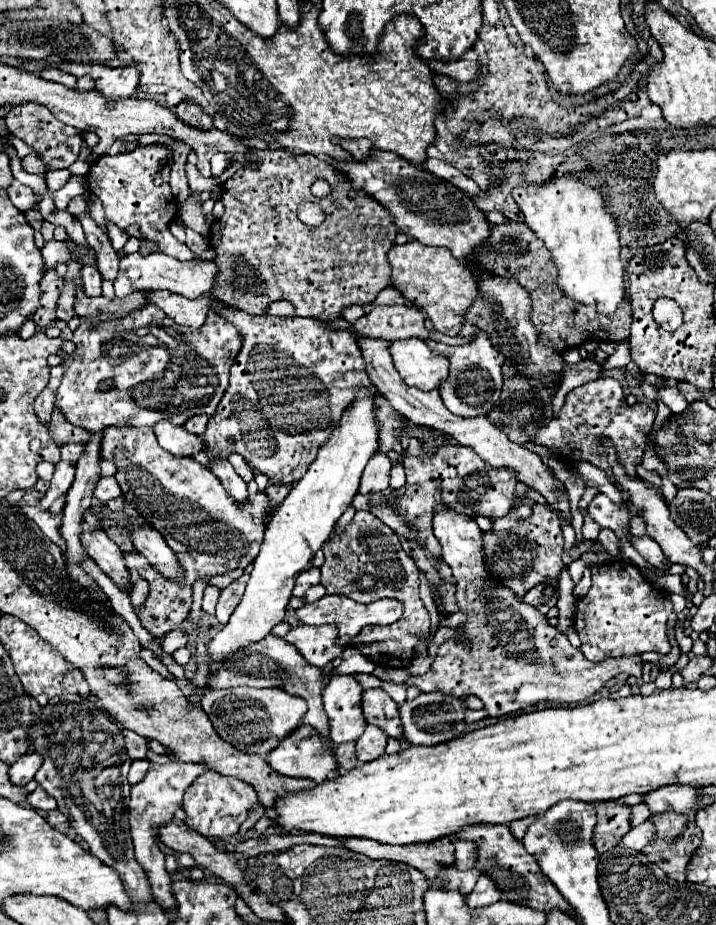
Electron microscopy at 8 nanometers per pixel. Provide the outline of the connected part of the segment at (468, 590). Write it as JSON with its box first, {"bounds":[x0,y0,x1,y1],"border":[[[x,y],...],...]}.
{"bounds":[411,506,643,720],"border":[[[437,506],[437,512],[433,516],[433,532],[443,546],[445,564],[453,570],[455,588],[457,588],[455,600],[459,612],[467,614],[467,620],[457,628],[461,634],[459,640],[449,638],[439,646],[429,672],[411,678],[411,682],[421,692],[441,692],[443,696],[457,696],[457,698],[475,694],[483,700],[485,704],[483,710],[487,710],[489,718],[503,720],[515,710],[535,706],[541,702],[561,702],[561,704],[581,702],[593,696],[595,692],[599,692],[605,686],[605,682],[609,682],[619,674],[633,678],[643,676],[641,654],[637,654],[635,658],[605,658],[603,662],[591,662],[583,658],[583,652],[579,648],[573,648],[569,644],[563,632],[559,632],[555,626],[549,624],[547,616],[539,614],[539,610],[527,606],[527,602],[523,602],[521,598],[515,598],[513,590],[507,590],[507,586],[493,580],[483,558],[483,532],[479,530],[477,522],[471,516],[461,516],[447,510],[445,506]]]}

